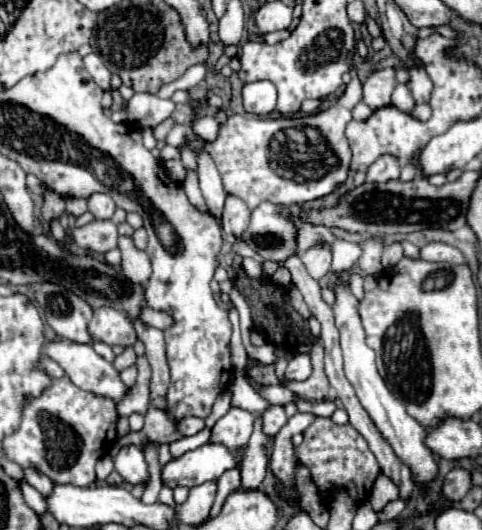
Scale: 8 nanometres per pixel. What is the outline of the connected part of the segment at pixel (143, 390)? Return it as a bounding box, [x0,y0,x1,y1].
[118,357,151,415]

